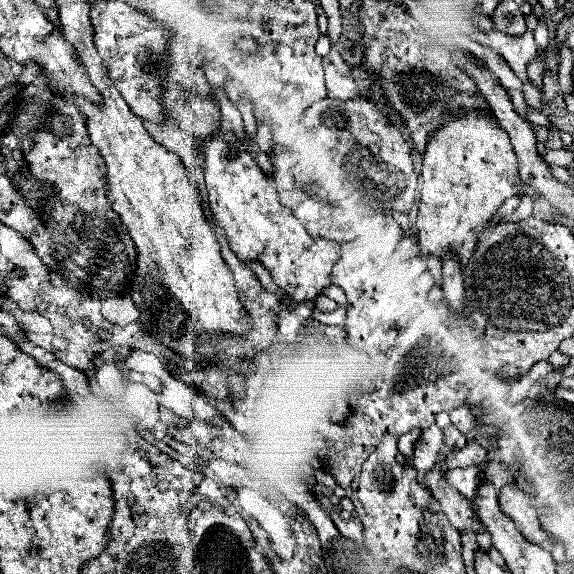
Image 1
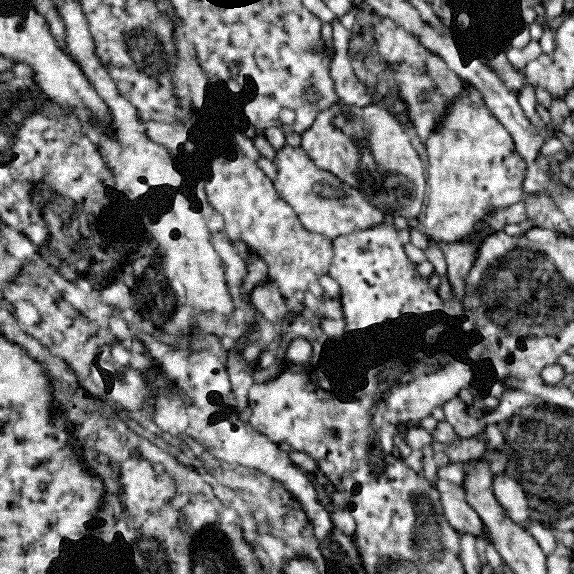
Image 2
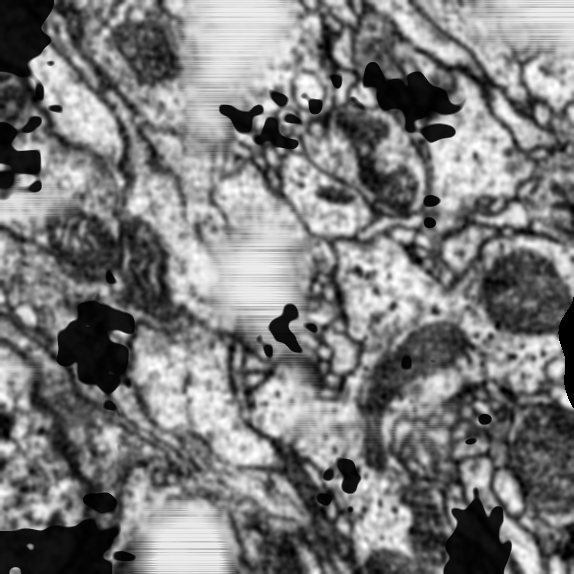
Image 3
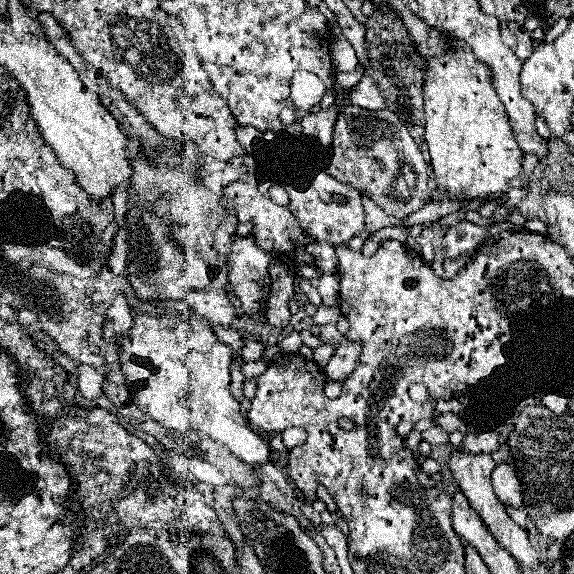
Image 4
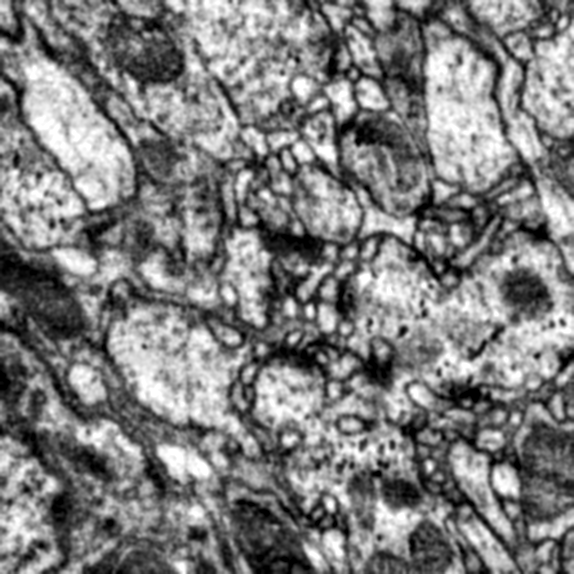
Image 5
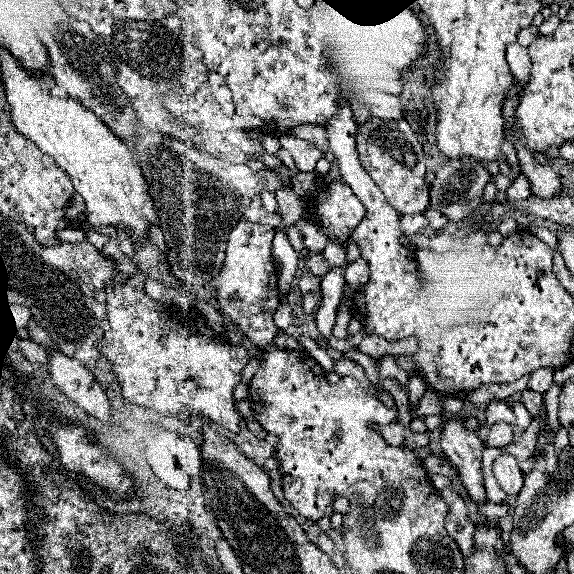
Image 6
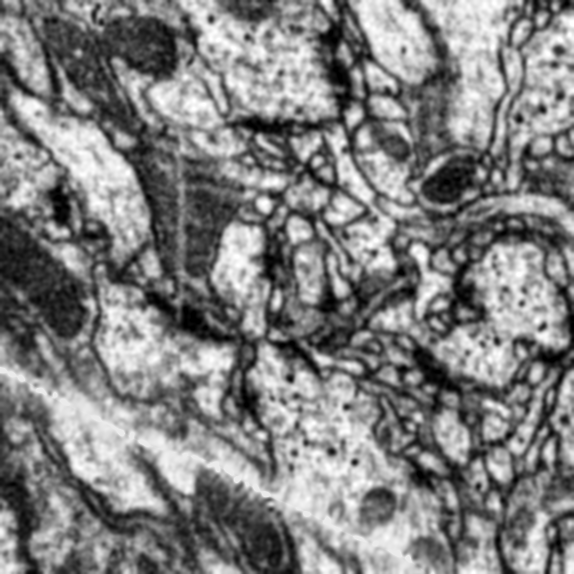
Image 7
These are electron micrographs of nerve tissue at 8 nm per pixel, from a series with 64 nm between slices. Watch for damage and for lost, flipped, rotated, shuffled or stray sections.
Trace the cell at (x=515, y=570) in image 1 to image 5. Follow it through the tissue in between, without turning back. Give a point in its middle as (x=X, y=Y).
(x=471, y=468)

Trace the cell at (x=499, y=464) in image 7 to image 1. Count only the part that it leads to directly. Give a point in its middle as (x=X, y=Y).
(x=514, y=502)

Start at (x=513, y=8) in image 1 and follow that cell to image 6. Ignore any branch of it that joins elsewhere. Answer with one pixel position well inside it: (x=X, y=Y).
(x=519, y=60)

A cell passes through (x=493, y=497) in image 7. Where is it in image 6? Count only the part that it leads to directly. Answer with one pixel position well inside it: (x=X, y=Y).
(x=490, y=511)

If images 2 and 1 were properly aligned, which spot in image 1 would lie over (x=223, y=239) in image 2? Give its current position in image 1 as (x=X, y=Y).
(x=228, y=246)

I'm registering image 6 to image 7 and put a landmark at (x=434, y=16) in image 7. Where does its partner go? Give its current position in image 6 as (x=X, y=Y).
(x=441, y=20)

